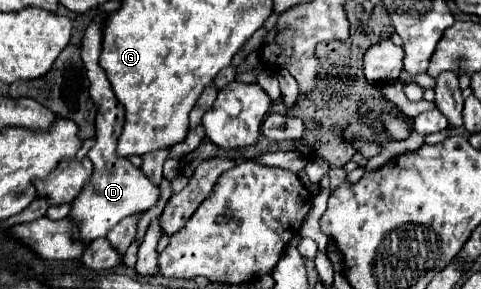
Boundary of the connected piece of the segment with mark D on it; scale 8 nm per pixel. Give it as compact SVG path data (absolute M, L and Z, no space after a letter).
M102 16L94 20L94 24L88 26L86 36L82 40L82 60L88 72L90 80L90 96L98 108L96 116L96 144L90 148L88 158L94 164L94 176L84 186L82 194L72 202L72 212L68 218L74 218L80 222L80 236L86 242L92 242L94 238L106 236L106 232L116 226L122 218L138 212L138 210L150 210L160 200L160 186L152 184L146 174L140 172L128 158L118 158L116 146L118 136L124 126L124 106L118 102L118 98L112 92L112 86L104 74L104 70L98 64L102 48Z

